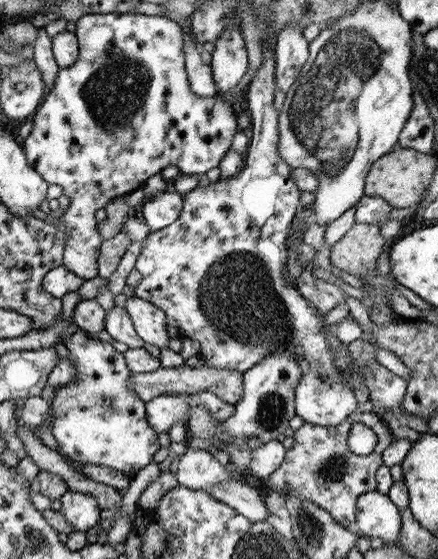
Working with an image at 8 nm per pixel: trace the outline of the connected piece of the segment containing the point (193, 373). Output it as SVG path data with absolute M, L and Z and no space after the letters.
M203 364L201 366L189 367L179 365L173 368L159 367L157 370L148 373L132 373L128 379L130 388L137 394L137 397L143 402L161 394L187 394L195 396L199 391L209 391L216 397L234 405L242 394L242 373L235 370L213 368Z

